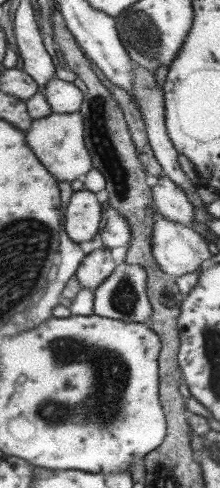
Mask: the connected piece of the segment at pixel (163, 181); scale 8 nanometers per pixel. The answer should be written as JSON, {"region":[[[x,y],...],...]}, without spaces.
{"region":[[[163,175],[158,178],[158,183],[152,186],[152,196],[155,212],[162,214],[166,221],[192,228],[194,207],[178,184]]]}

